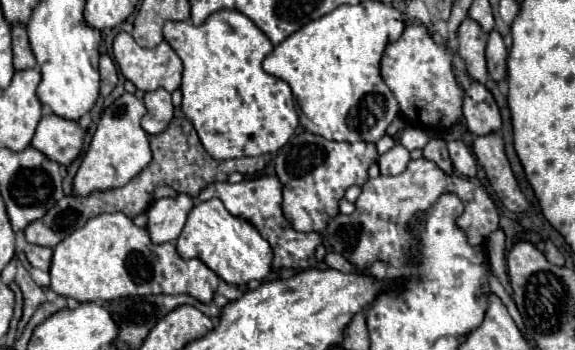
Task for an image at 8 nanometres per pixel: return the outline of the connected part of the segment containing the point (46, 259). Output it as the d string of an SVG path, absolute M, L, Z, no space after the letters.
M27 244L25 246L25 256L29 260L29 264L33 268L39 268L43 272L49 270L51 266L51 256L53 256L53 250L47 248L47 246L37 246L37 244Z

